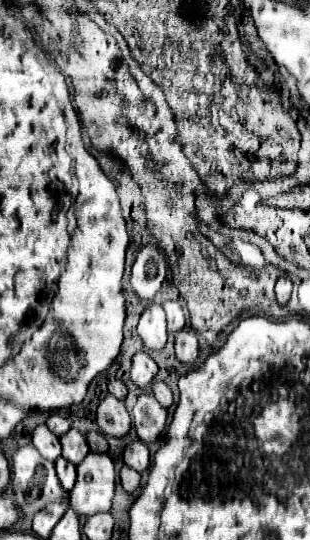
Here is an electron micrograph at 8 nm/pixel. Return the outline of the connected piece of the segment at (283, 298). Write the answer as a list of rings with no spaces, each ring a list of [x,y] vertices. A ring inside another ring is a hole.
[[[281,274],[277,284],[275,284],[275,294],[277,294],[277,302],[283,306],[289,302],[291,298],[291,280],[287,274]]]

